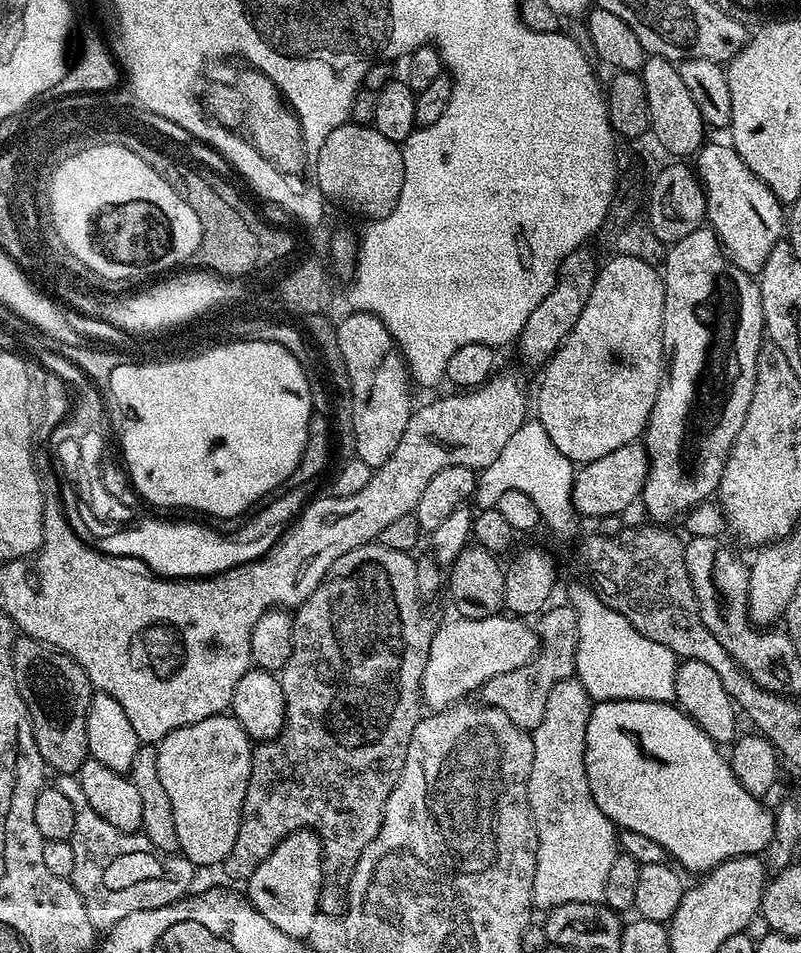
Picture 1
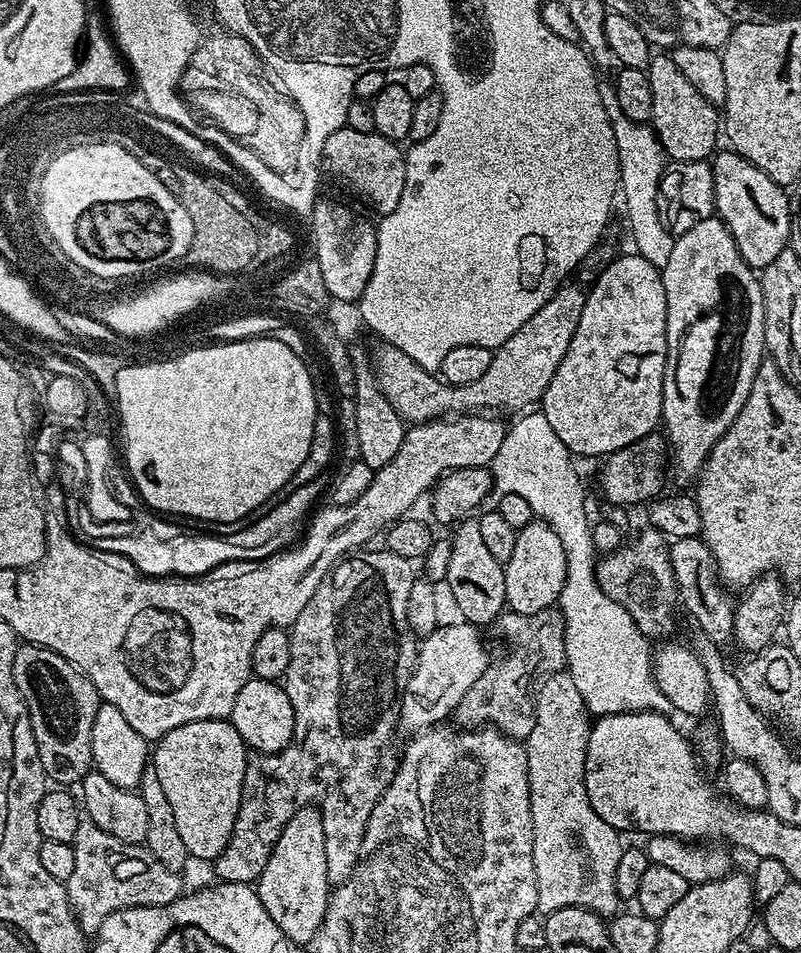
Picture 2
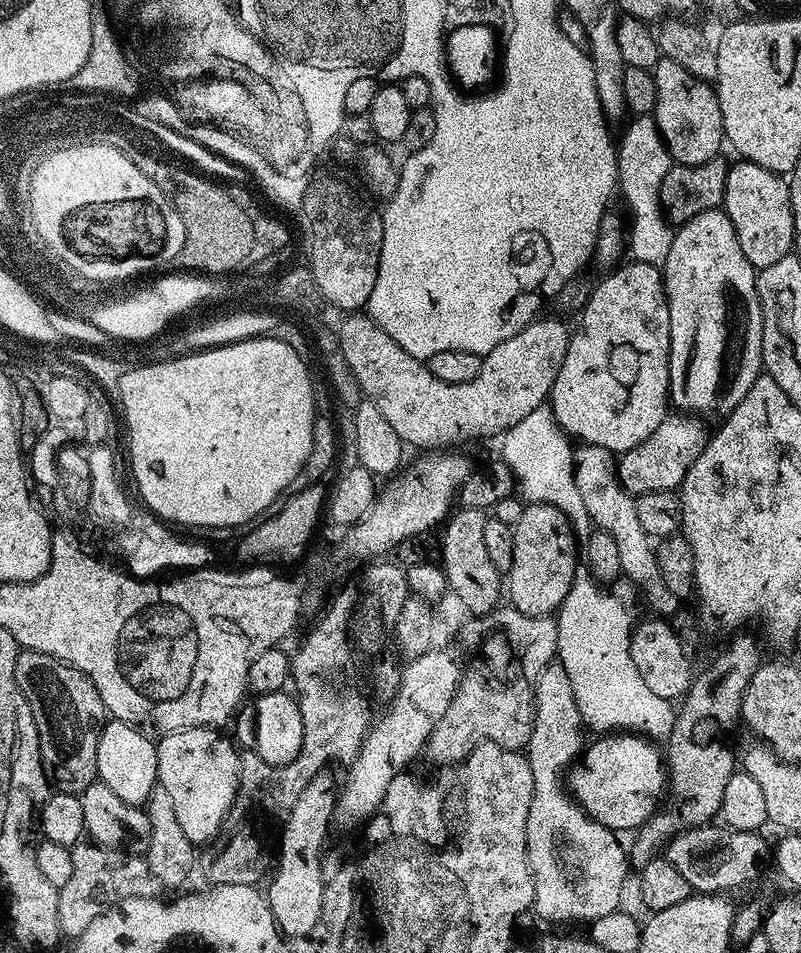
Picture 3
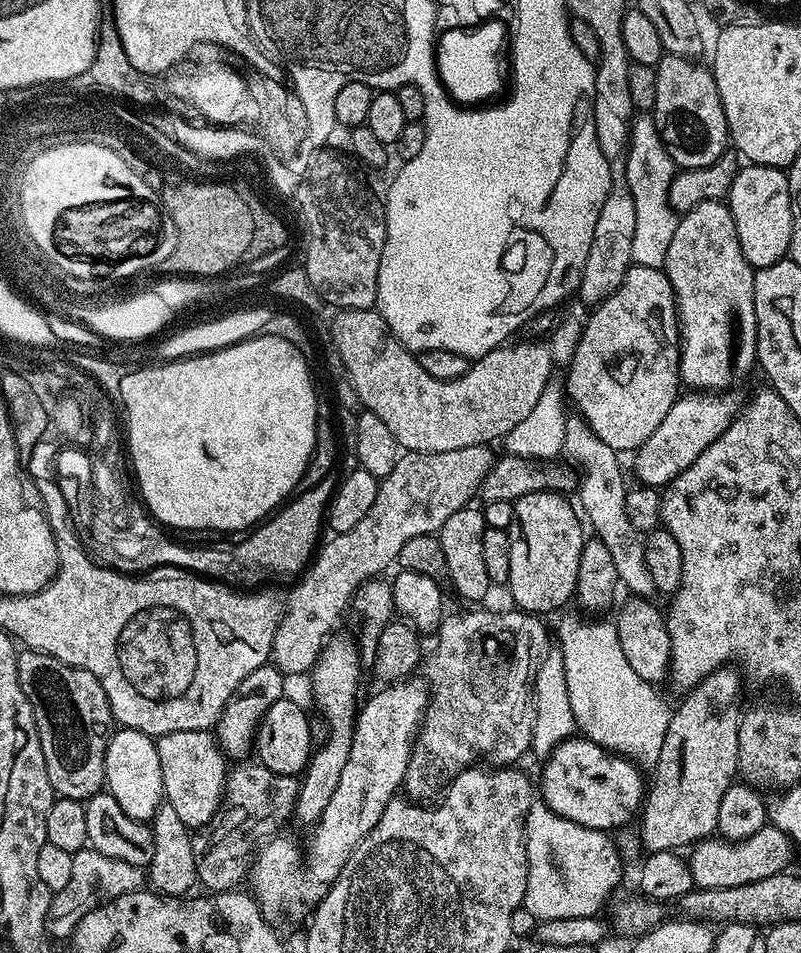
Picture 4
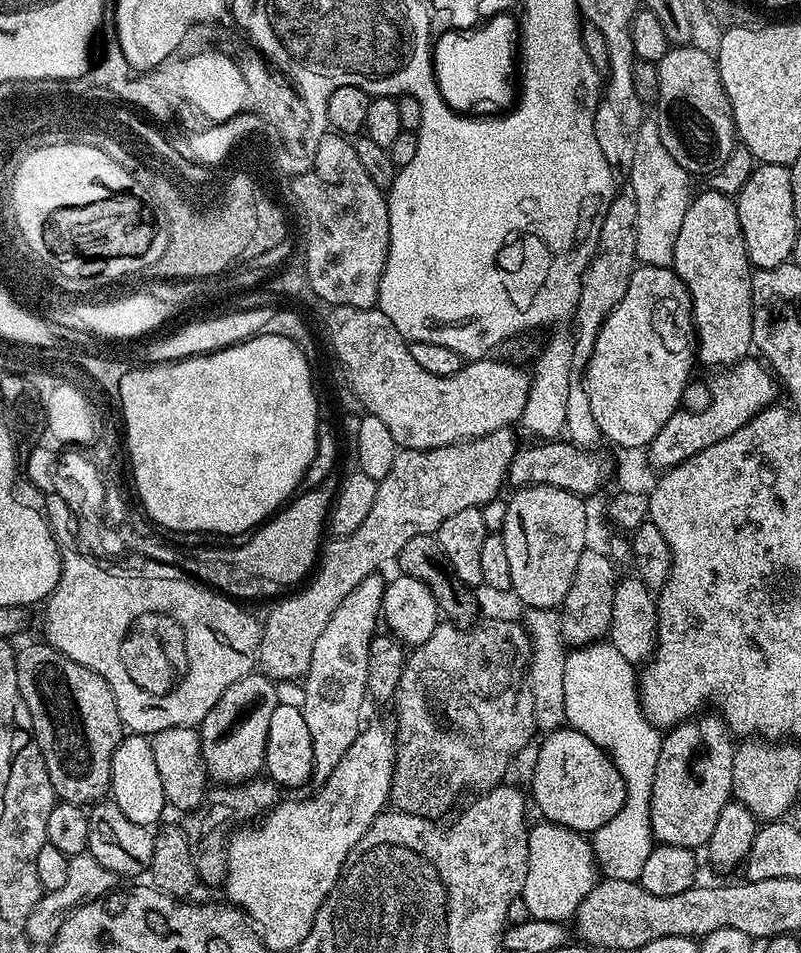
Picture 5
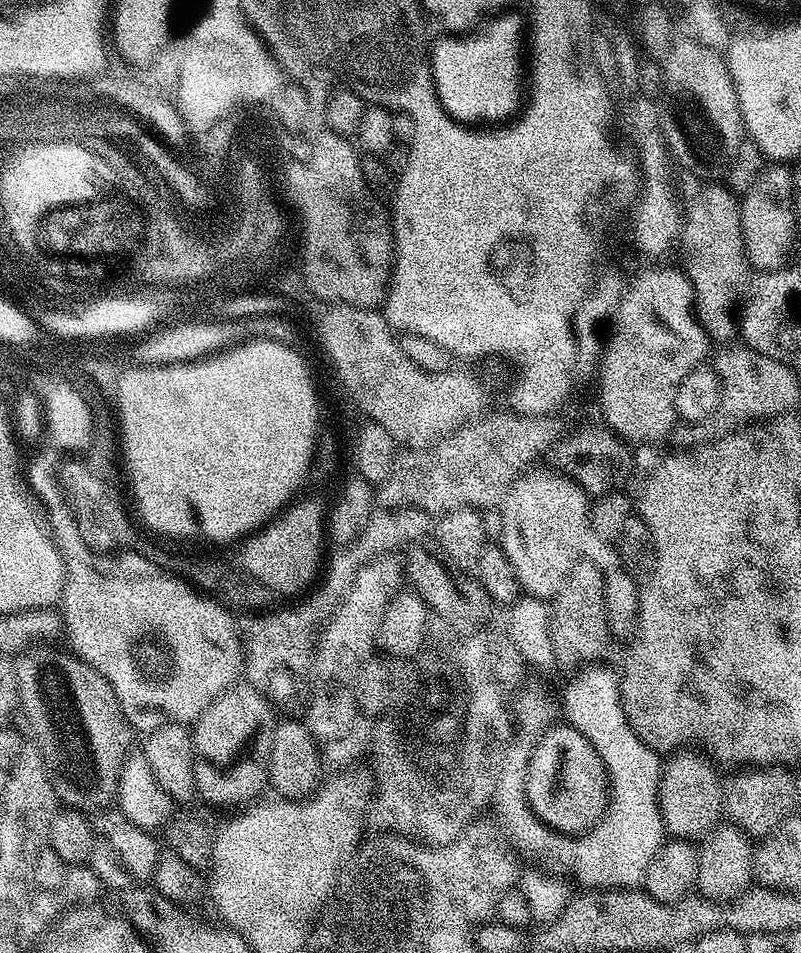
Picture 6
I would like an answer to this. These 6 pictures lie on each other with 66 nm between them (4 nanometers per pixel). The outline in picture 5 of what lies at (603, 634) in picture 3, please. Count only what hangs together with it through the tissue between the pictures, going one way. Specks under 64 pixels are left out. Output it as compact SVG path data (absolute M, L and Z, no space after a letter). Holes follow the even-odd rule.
M610 642L573 647L566 658L566 674L562 674L562 687L566 693L564 719L567 727L586 734L586 738L590 738L594 746L602 749L614 762L618 774L622 774L626 786L626 798L622 802L622 810L618 810L618 814L614 814L614 818L610 818L606 826L591 833L592 855L596 857L599 871L607 879L639 881L642 866L646 866L646 858L650 858L654 847L650 822L650 798L654 790L654 770L658 766L661 729L655 728L640 709L637 669L630 662L626 662L626 658L622 658L622 654L618 654L618 650L614 650Z

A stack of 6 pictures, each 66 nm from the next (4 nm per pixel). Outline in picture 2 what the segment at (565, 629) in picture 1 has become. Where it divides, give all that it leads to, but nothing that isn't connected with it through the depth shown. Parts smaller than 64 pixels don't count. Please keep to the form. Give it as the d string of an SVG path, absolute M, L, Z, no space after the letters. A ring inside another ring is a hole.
M556 606L536 614L518 614L505 610L498 617L499 624L501 634L512 643L512 649L501 660L493 659L481 677L470 686L456 708L454 720L464 730L491 725L513 740L524 742L527 741L530 730L534 730L534 685L538 678L546 677L552 672L565 671L566 668L564 615Z

